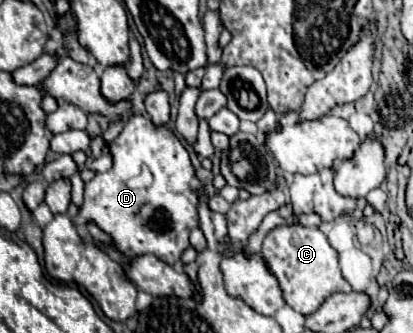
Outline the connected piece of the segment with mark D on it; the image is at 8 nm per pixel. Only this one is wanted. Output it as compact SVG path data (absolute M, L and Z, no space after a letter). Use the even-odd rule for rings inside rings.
M131 115L117 139L109 143L113 167L85 185L85 199L75 217L75 225L83 229L93 221L111 237L111 245L123 255L151 253L167 265L181 261L181 253L189 247L189 233L199 225L199 199L203 183L191 163L189 151L167 129L155 127L143 115Z

